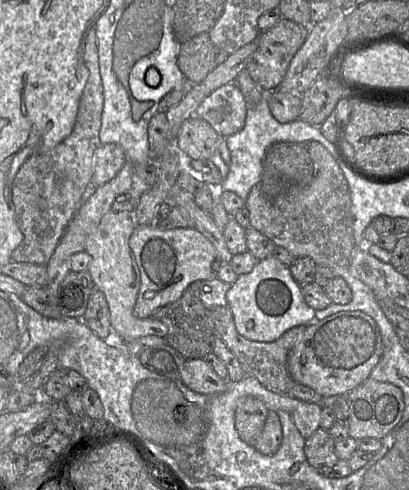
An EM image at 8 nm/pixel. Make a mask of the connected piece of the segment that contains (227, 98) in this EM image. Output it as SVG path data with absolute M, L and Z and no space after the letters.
M235 82L225 84L207 95L194 116L208 122L221 136L239 132L245 124L247 104Z

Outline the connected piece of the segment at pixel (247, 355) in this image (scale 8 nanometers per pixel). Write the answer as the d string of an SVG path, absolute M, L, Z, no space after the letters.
M228 306L215 307L209 311L217 335L237 358L245 374L254 376L269 391L289 396L289 391L296 382L288 372L287 360L291 349L304 333L306 326L291 328L273 342L256 342L246 339L238 333L232 312Z

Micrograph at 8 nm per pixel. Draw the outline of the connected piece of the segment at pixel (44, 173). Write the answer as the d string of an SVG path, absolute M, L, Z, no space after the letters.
M95 26L89 29L86 36L84 63L89 76L80 99L73 131L53 149L30 156L13 181L12 200L23 241L12 252L12 262L47 266L68 224L83 203L83 194L91 183L95 153L101 146L99 132L103 110L103 86Z

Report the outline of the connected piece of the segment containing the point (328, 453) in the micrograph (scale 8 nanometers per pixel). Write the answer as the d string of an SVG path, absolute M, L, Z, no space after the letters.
M322 428L305 440L304 452L307 461L319 473L330 471L339 460L335 454L335 442L329 432Z

